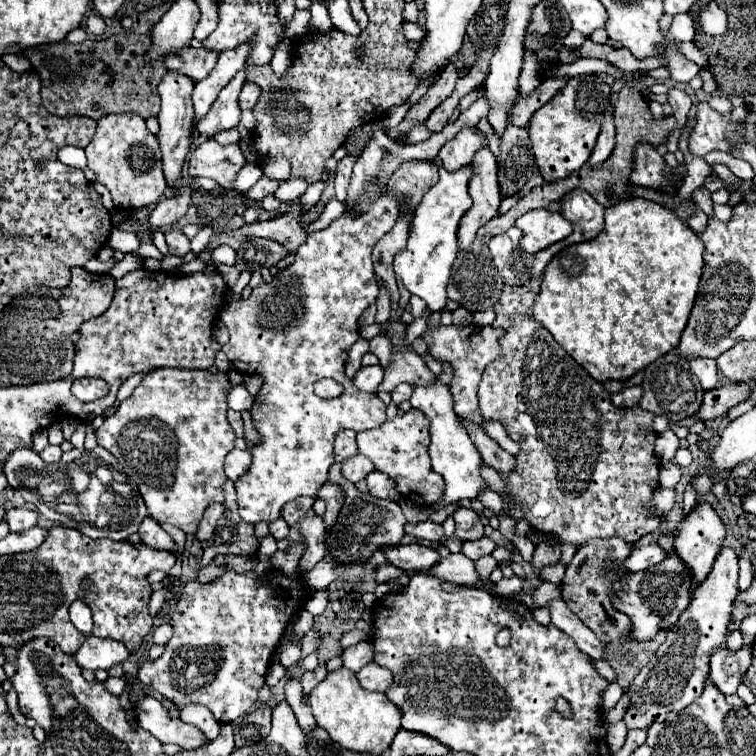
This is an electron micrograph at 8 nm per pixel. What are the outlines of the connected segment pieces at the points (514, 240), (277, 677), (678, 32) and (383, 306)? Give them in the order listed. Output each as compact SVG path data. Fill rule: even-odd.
M513 226L489 242L493 262L507 286L523 286L531 280L531 264L535 262L535 256L519 248L521 236L523 232Z
M273 663L265 675L265 683L273 687L285 676L285 674L286 668L284 666L280 663Z
M677 14L669 28L669 34L675 42L691 42L695 36L695 22L691 14Z
M381 290L379 298L377 298L377 316L375 316L375 322L383 324L383 322L389 320L389 316L391 316L391 312L389 312L389 294L385 290Z

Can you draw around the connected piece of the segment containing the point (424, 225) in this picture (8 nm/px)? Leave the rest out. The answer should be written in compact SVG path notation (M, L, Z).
M465 166L457 172L439 168L439 182L423 196L421 204L415 210L407 248L395 256L395 274L403 282L403 286L425 302L438 302L438 311L445 308L448 300L449 272L459 250L459 220L471 208L471 196L467 194L471 172L471 166Z

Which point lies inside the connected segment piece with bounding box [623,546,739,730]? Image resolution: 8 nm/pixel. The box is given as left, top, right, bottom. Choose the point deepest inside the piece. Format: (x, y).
(676, 675)

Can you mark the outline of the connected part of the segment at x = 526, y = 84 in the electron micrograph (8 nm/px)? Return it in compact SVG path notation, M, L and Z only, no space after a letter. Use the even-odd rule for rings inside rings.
M526 50L523 67L519 76L520 95L527 96L540 84L539 68L541 68L535 52Z

